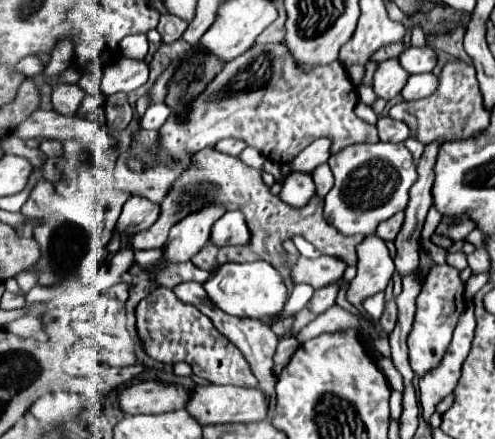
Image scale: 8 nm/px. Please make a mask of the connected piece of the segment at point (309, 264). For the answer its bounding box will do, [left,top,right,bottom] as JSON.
[290,257,346,289]

